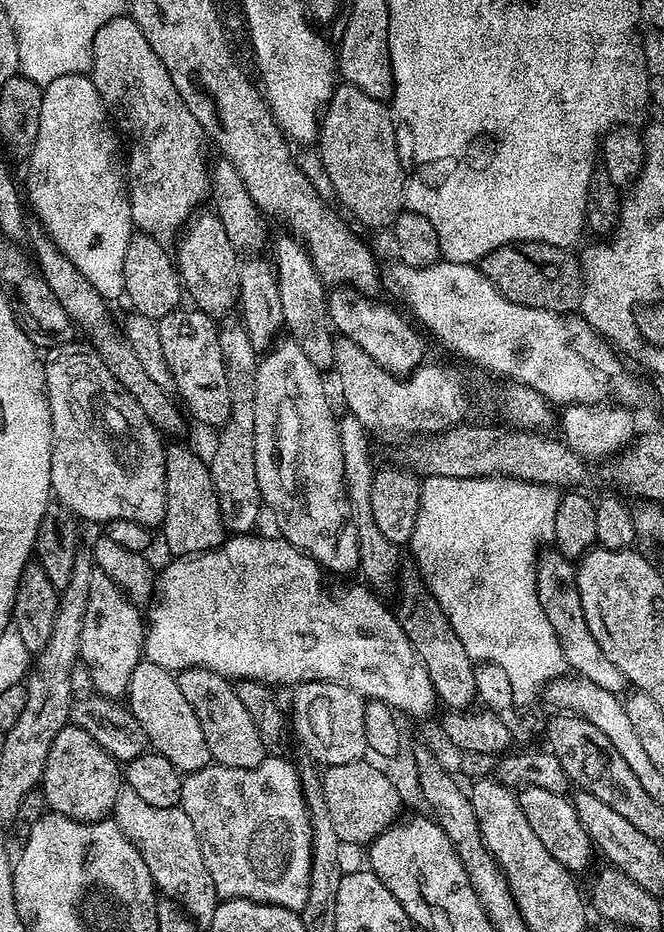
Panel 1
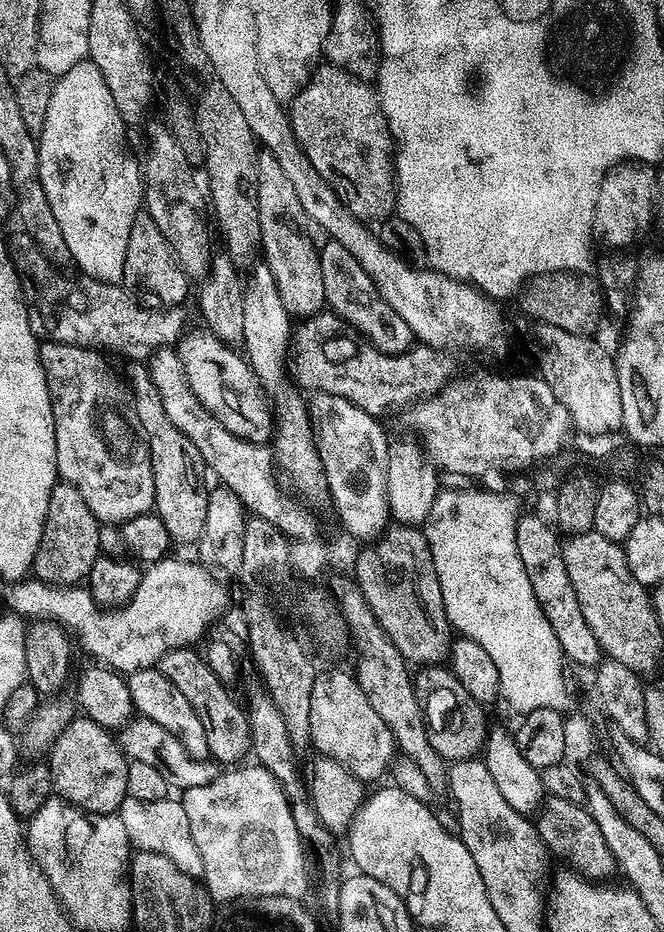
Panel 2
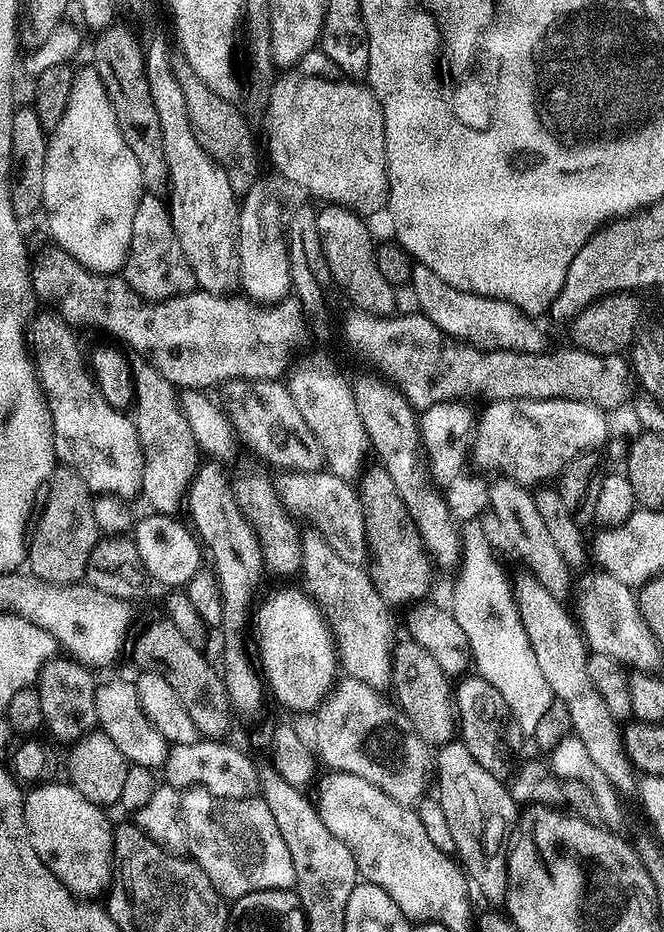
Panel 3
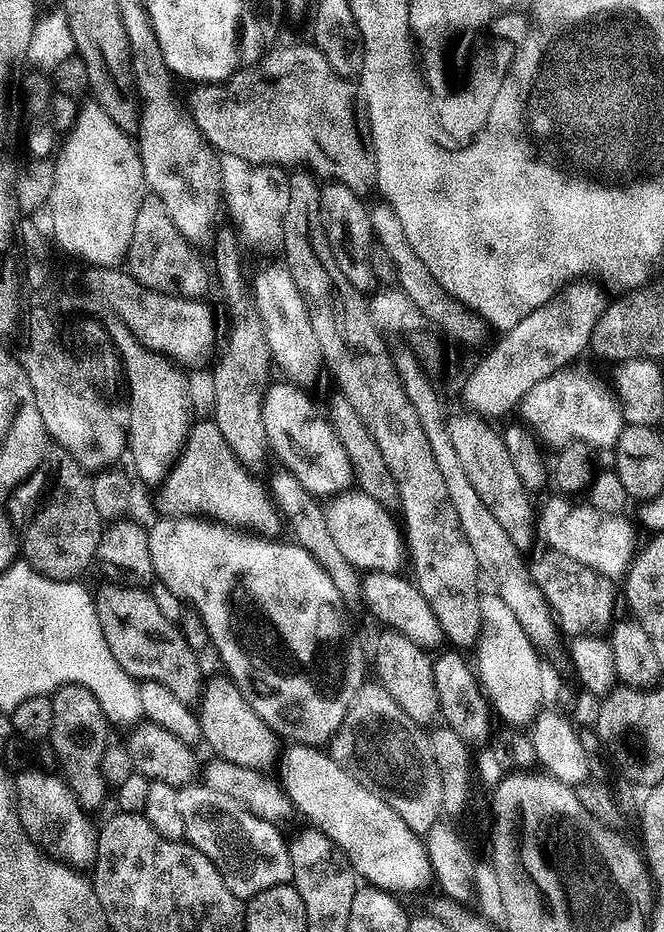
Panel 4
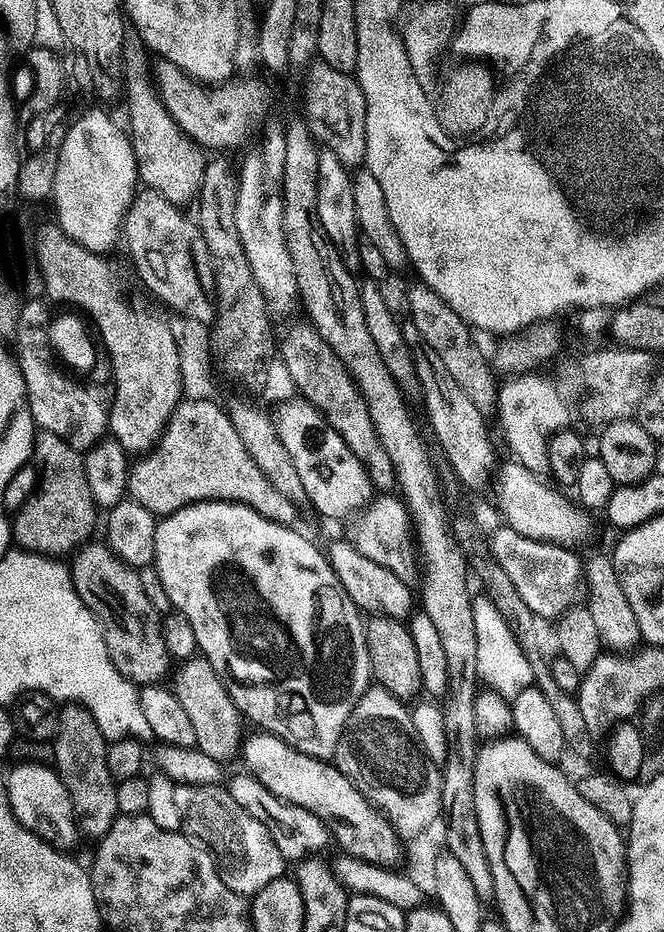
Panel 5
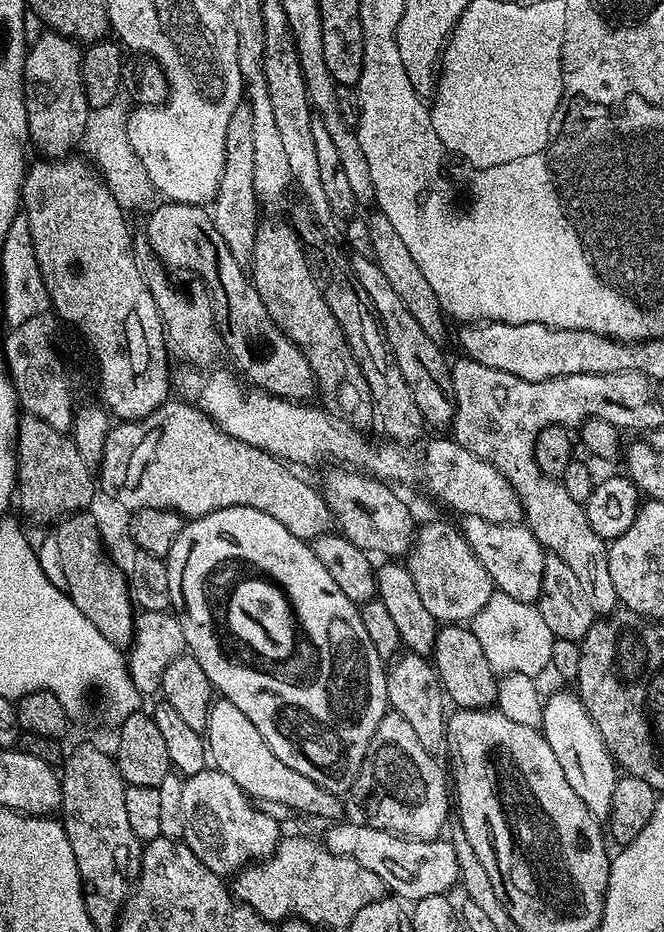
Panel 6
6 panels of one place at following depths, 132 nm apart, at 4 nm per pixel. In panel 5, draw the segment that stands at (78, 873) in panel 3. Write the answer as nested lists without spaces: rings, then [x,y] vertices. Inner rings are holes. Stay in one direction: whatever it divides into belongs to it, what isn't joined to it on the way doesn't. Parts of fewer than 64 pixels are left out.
[[[23,762],[17,763],[15,767],[16,769],[6,777],[6,783],[8,801],[18,822],[26,826],[26,830],[42,837],[47,844],[52,844],[61,850],[71,849],[71,844],[75,842],[76,836],[78,837],[76,817],[72,814],[70,794],[62,778],[56,773],[55,767]]]

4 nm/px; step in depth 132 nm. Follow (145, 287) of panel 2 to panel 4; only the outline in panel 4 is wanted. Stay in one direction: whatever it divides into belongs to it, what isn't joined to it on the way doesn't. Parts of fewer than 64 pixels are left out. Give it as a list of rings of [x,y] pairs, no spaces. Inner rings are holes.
[[[151,194],[145,195],[142,206],[138,206],[138,218],[134,218],[134,238],[130,238],[126,257],[127,271],[135,280],[167,296],[207,297],[210,268],[206,260],[204,265],[203,258],[196,252],[199,251],[178,230],[178,226],[174,226],[160,199]]]

